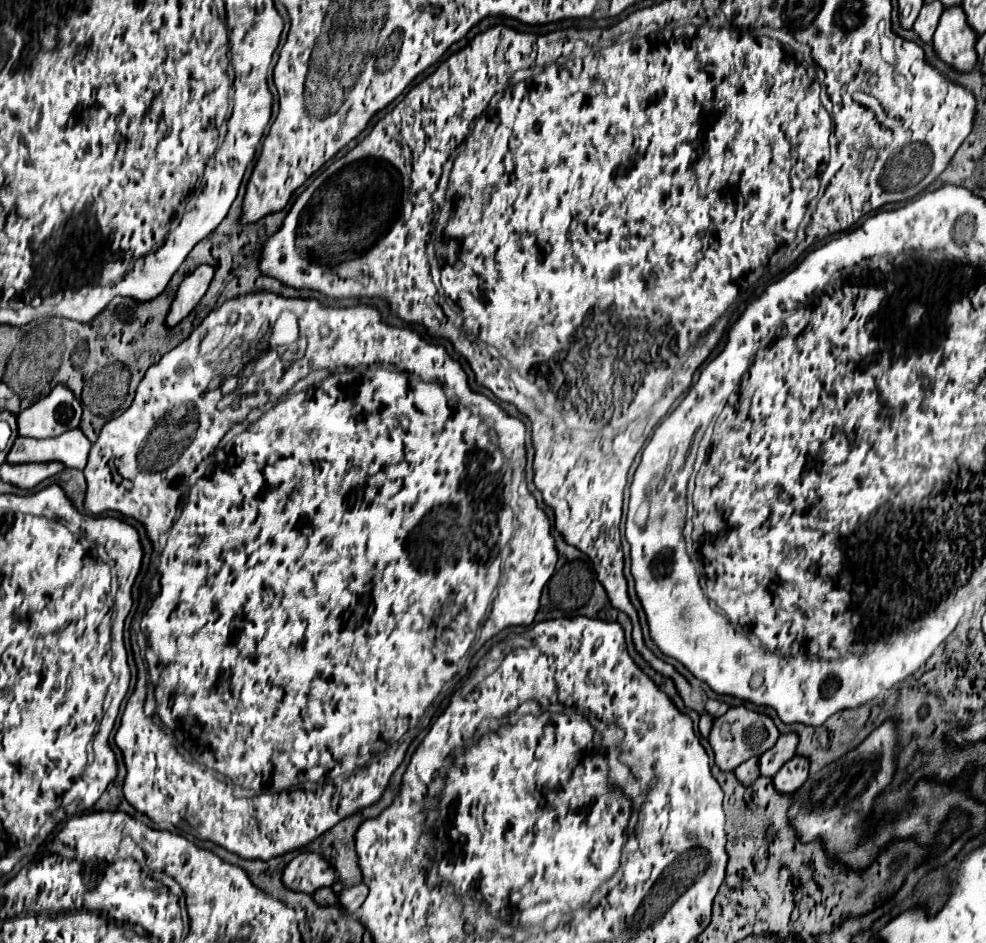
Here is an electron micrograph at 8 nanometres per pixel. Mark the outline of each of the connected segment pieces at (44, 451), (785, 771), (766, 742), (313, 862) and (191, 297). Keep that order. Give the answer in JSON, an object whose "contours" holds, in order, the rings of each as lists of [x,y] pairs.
{"contours":[[[[75,427],[53,439],[17,437],[7,455],[7,461],[9,463],[61,461],[65,467],[83,469],[89,457],[89,449],[91,449],[91,441],[81,431],[81,427]]],[[[795,755],[793,759],[789,759],[779,769],[779,773],[773,777],[773,785],[777,787],[777,791],[781,791],[781,793],[797,791],[809,777],[809,765],[811,765],[811,761],[803,755]]],[[[739,705],[739,707],[731,707],[725,715],[713,719],[709,743],[715,751],[717,767],[721,771],[733,771],[743,761],[747,761],[755,755],[763,755],[767,749],[771,749],[775,745],[777,737],[779,737],[779,731],[777,731],[775,723],[771,721],[771,717],[767,717],[763,713],[749,711],[747,707]]],[[[299,853],[283,871],[283,883],[291,891],[313,893],[319,887],[329,887],[335,881],[335,873],[327,867],[327,861],[315,853]]],[[[199,265],[191,275],[187,275],[183,279],[183,283],[179,285],[177,297],[171,305],[171,311],[167,315],[167,325],[169,327],[177,325],[181,319],[185,319],[193,311],[193,307],[207,293],[207,287],[213,279],[213,273],[215,273],[215,269],[211,265]]]]}

